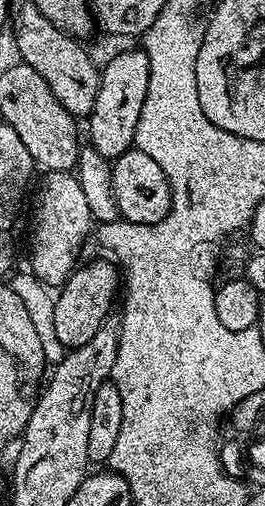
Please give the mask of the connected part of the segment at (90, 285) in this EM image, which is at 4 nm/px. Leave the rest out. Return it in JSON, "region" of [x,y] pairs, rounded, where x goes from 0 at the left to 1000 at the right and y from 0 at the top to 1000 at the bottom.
{"region":[[[415,512],[404,514],[343,514],[332,522],[302,520],[272,538],[268,547],[245,555],[219,571],[223,585],[204,587],[208,611],[200,613],[200,652],[215,660],[215,668],[238,678],[242,690],[302,688],[321,684],[321,676],[336,676],[336,668],[351,668],[351,660],[366,660],[366,652],[381,652],[381,644],[408,638],[419,607],[434,601],[434,583],[457,577],[457,538],[430,530],[438,524]]]}

